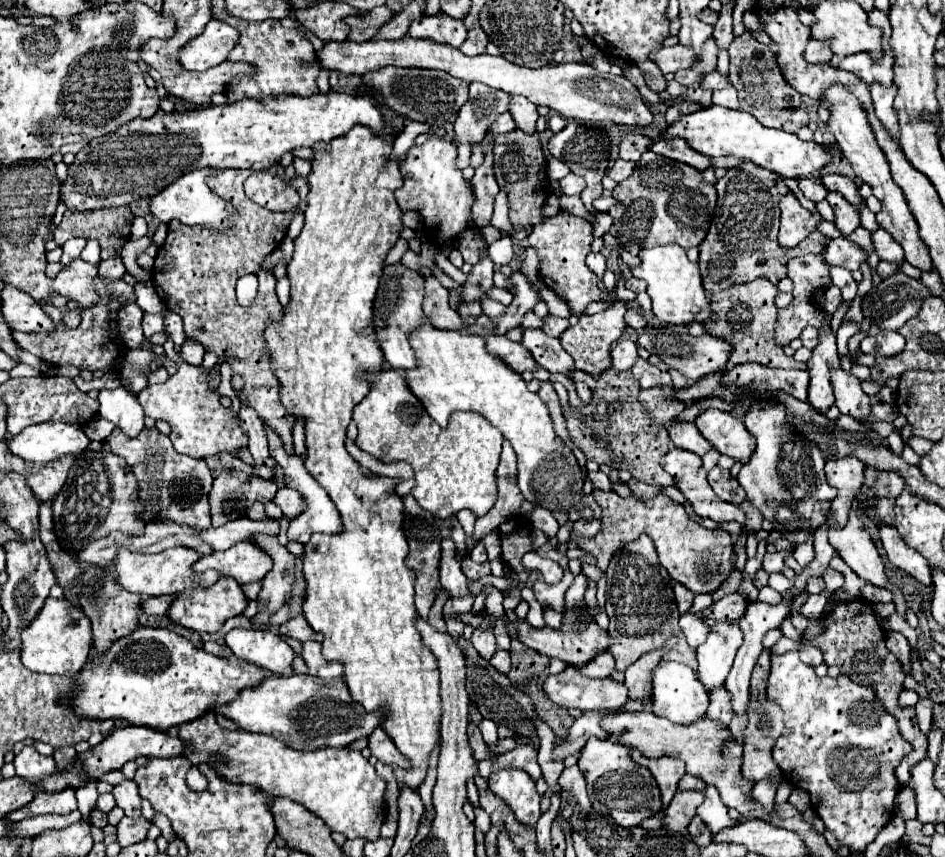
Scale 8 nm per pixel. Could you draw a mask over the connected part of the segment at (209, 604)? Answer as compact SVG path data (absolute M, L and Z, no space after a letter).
M222 577L218 583L214 583L208 589L186 589L180 595L176 595L176 601L172 603L168 617L176 621L178 625L186 629L194 629L198 633L216 633L226 623L226 619L240 615L248 605L248 597L242 591L242 585L236 579Z

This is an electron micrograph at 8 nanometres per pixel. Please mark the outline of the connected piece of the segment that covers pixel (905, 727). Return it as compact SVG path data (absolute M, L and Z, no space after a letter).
M830 593L828 607L822 617L822 625L824 625L824 631L818 637L814 637L810 643L824 653L824 663L836 665L840 669L840 673L848 675L858 685L874 687L874 691L876 691L878 699L882 699L886 711L896 717L898 727L900 727L900 735L912 745L910 755L906 755L906 759L902 759L902 763L898 765L898 771L896 771L898 781L906 787L908 779L910 779L910 767L914 767L918 761L922 761L926 757L928 739L918 727L914 707L900 707L898 705L898 695L904 689L906 675L902 673L900 661L886 647L886 635L876 619L872 603L866 599L860 599L860 597L856 597L852 601L838 601L836 593Z

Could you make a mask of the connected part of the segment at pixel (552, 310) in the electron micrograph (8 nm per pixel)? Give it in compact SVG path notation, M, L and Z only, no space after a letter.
M546 285L542 286L539 296L546 302L550 314L566 319L571 316L567 304Z

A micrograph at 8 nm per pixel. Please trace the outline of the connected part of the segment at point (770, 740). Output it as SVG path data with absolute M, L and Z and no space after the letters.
M750 699L746 713L744 715L734 715L730 721L730 731L734 735L734 739L742 741L744 745L744 763L742 763L742 771L748 779L752 781L760 781L764 777L768 777L774 769L778 769L778 765L772 759L772 747L776 743L776 739L784 733L784 721L782 721L782 709L780 705L764 699L764 701L756 701Z

